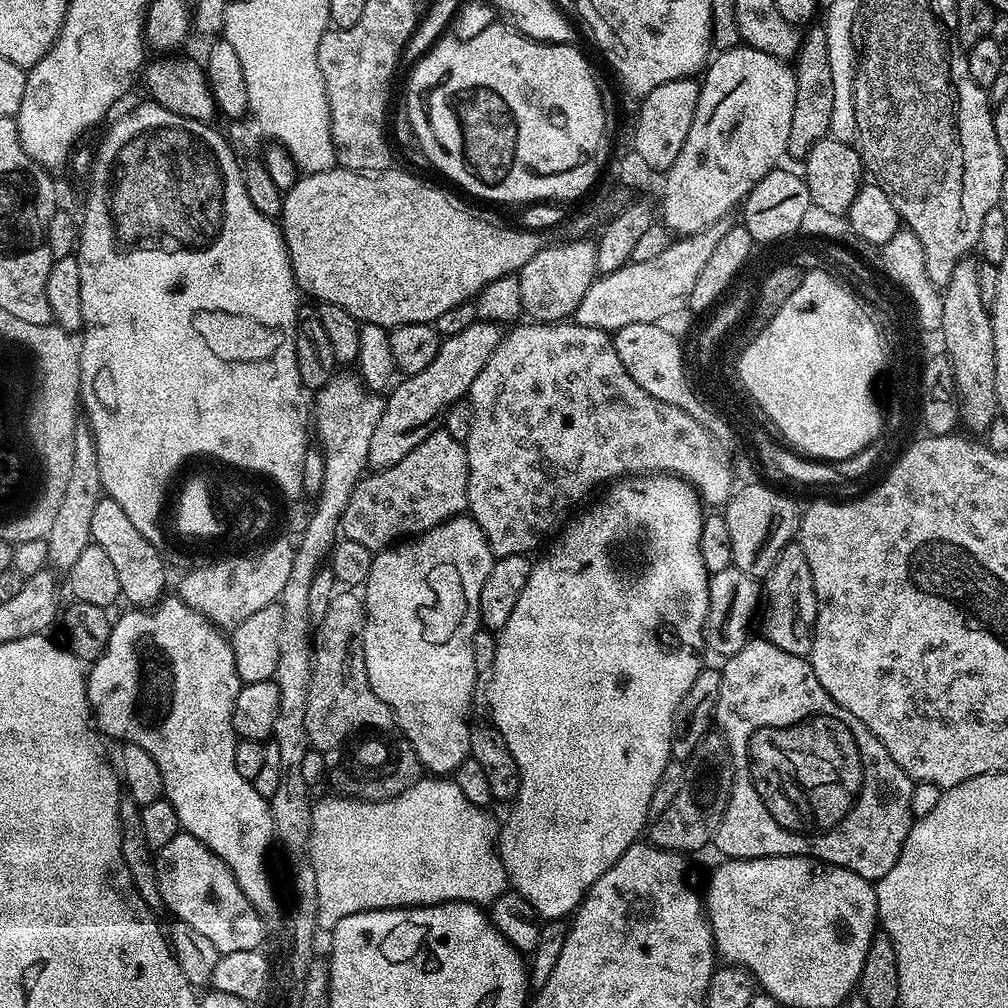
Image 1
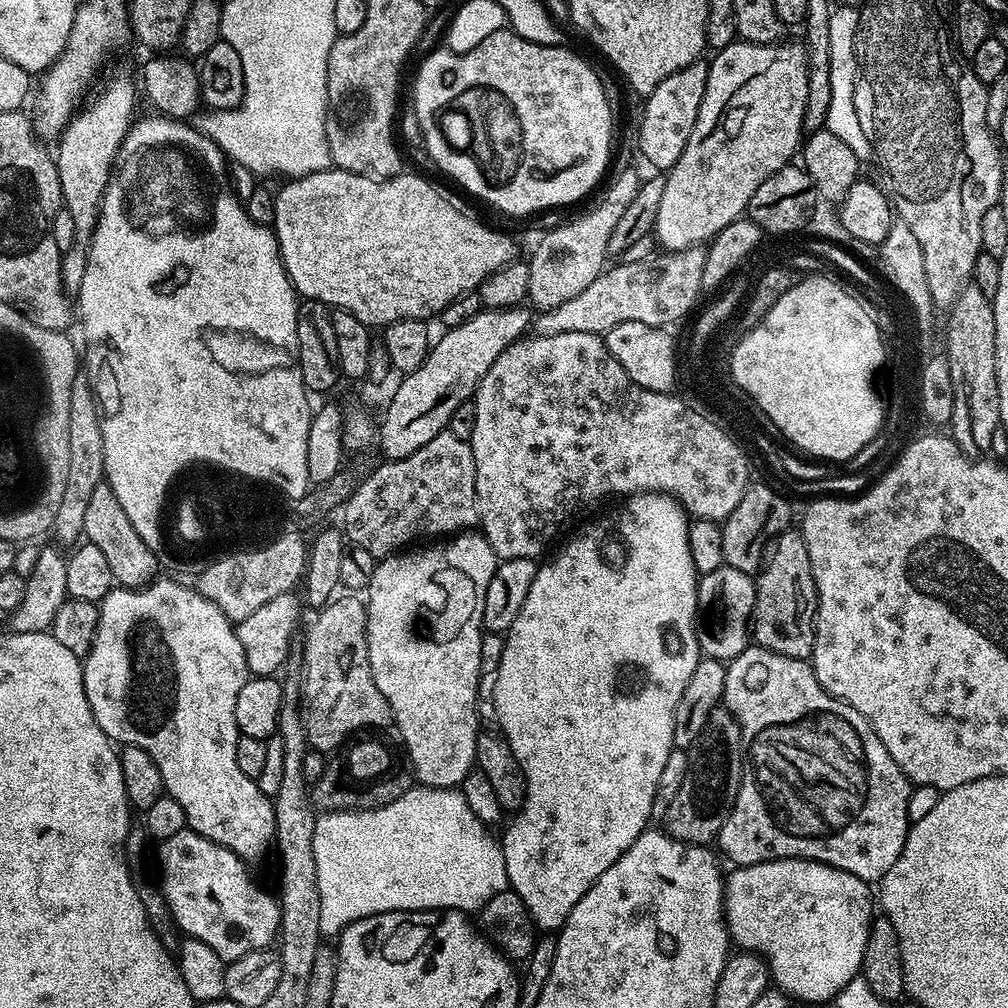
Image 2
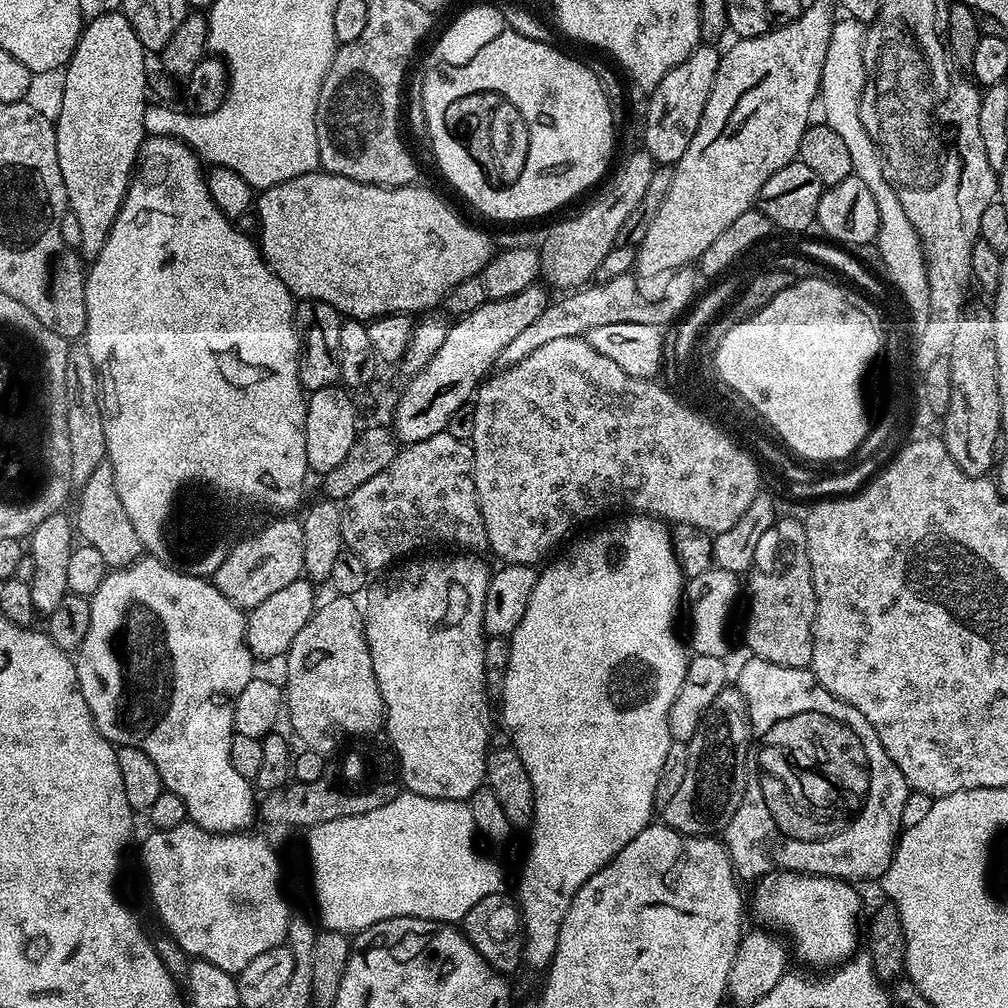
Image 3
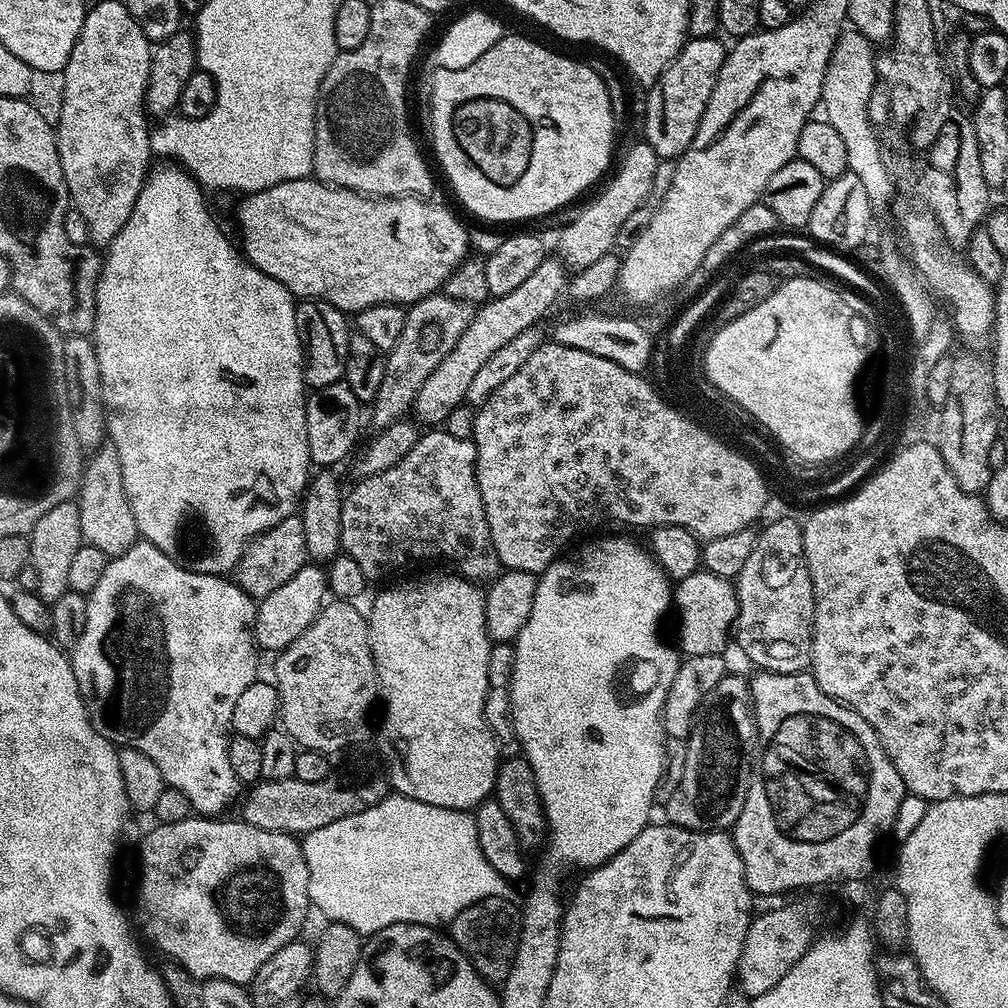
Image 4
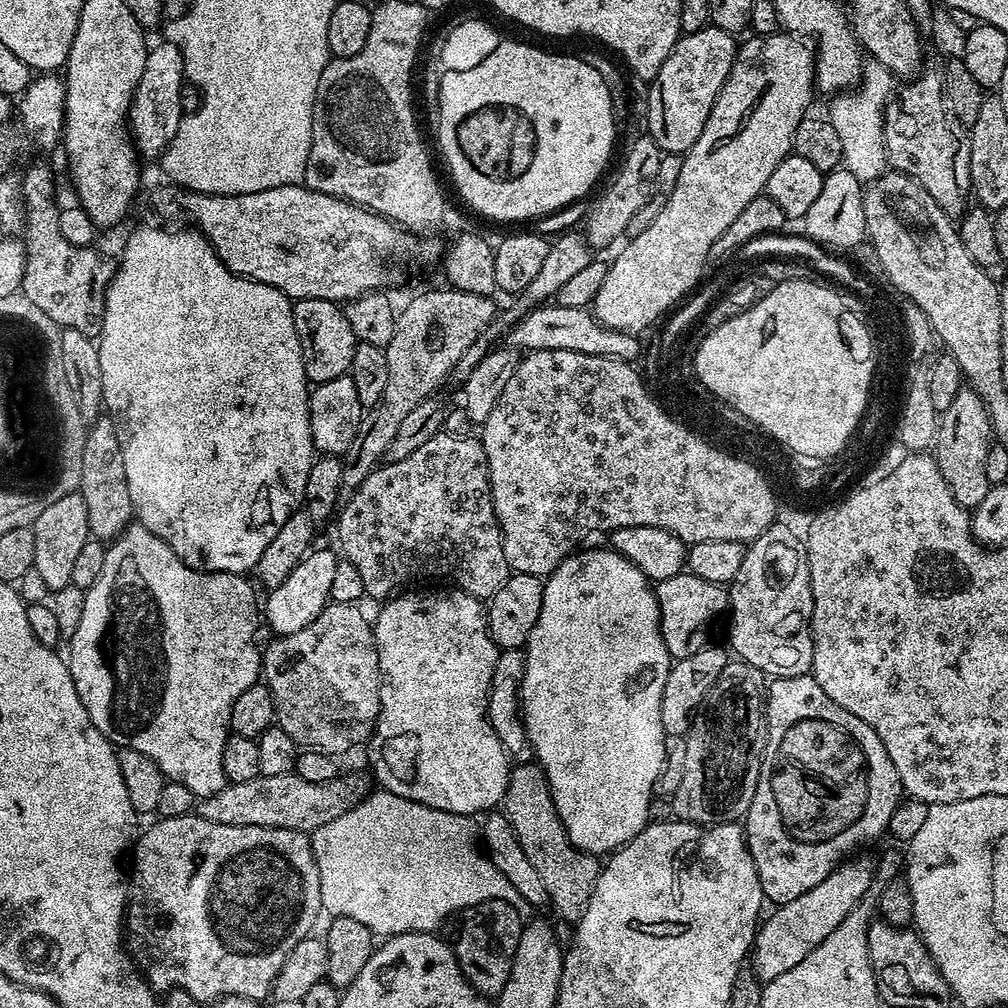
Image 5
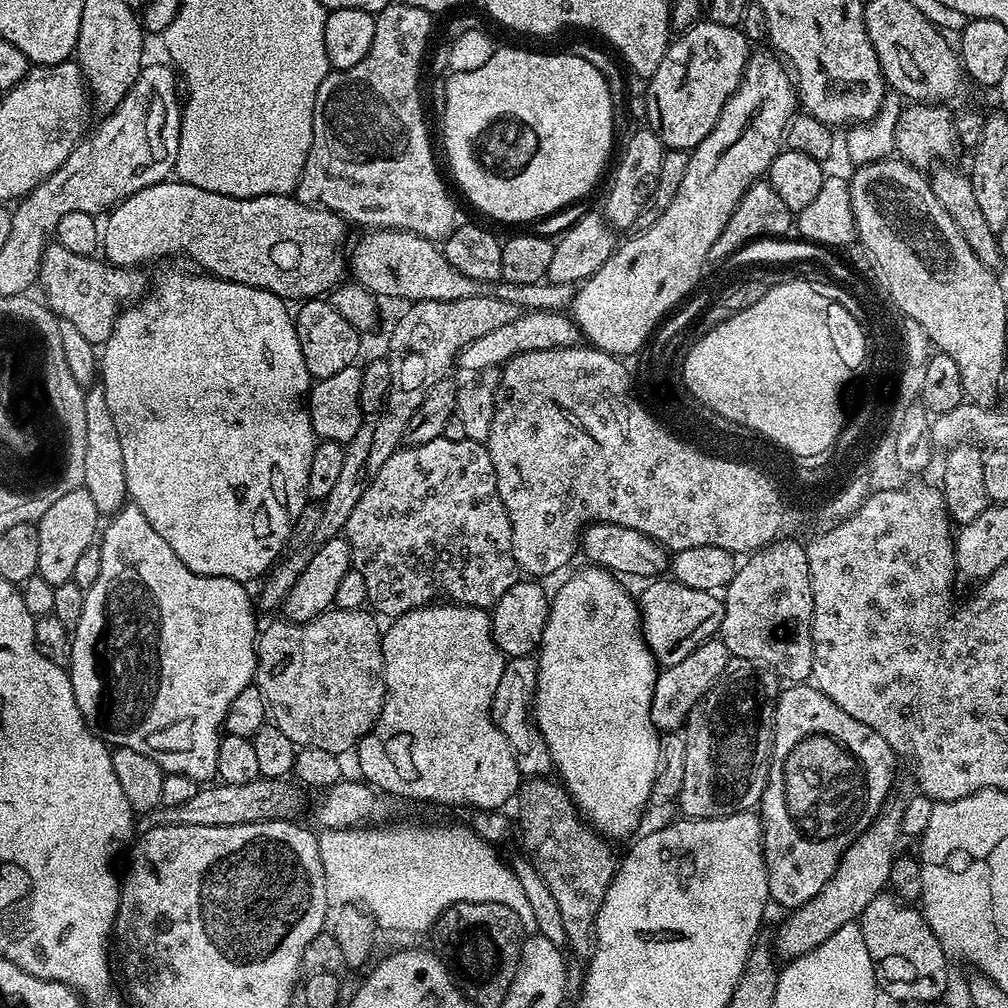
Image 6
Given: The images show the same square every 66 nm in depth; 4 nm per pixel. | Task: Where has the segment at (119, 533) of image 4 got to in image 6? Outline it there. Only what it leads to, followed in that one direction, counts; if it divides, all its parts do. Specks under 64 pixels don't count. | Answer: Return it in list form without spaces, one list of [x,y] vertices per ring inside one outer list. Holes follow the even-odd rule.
[[[96,382],[84,393],[84,413],[86,414],[86,459],[85,482],[83,488],[90,494],[94,506],[101,517],[111,518],[128,500],[126,486],[126,466],[122,462],[122,438],[114,423],[114,414],[106,403],[103,383]]]

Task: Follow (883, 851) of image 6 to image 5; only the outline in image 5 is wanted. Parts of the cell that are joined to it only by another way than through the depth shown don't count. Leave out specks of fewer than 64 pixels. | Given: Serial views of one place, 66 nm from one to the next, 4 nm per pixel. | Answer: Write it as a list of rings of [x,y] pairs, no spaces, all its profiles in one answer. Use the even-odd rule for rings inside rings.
[[[856,859],[845,860],[825,880],[818,882],[818,886],[806,890],[806,894],[798,894],[794,902],[781,904],[772,910],[776,912],[770,913],[769,916],[767,913],[763,917],[750,949],[750,968],[755,972],[757,980],[767,982],[778,978],[786,970],[793,969],[802,958],[824,942],[850,914],[850,910],[858,905],[859,899],[870,885],[874,864],[871,859],[869,861]]]

